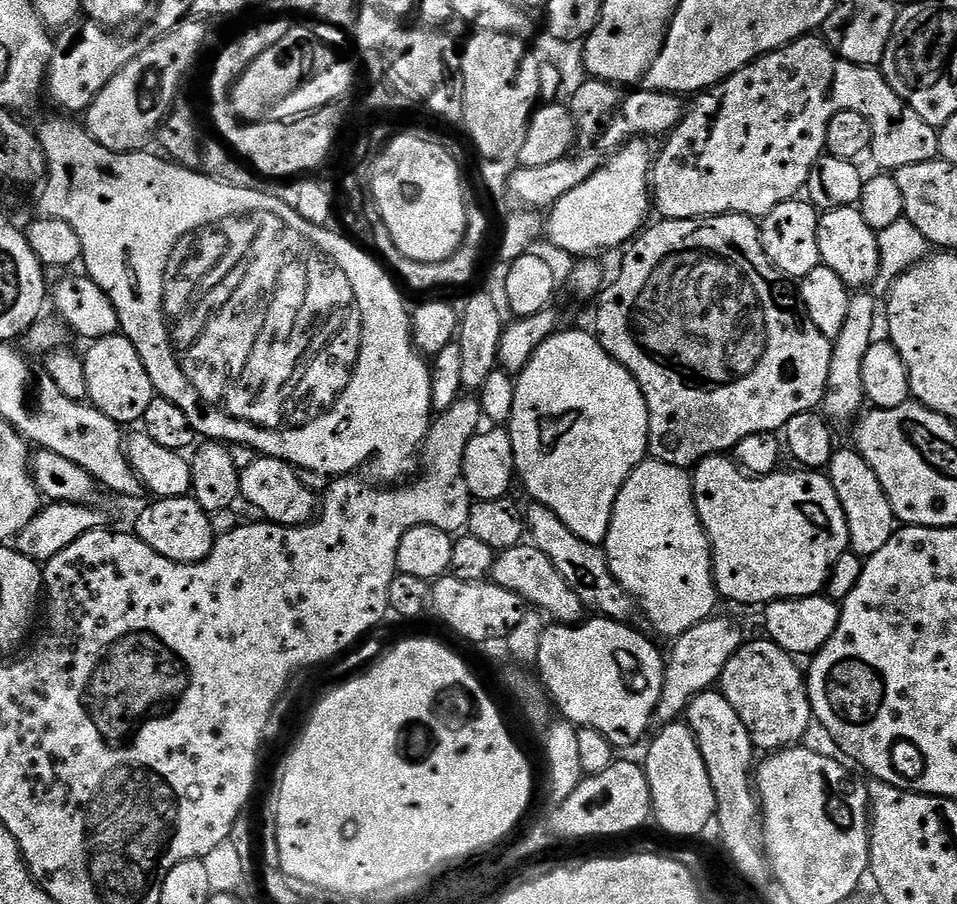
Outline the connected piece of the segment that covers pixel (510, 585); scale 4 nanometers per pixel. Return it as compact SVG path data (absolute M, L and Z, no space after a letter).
M521 542L506 549L505 552L496 552L490 580L491 583L521 596L525 605L539 610L545 617L553 616L551 619L557 624L579 624L585 615L586 609L578 598L578 594L574 594L574 590L570 590L570 586L566 586L566 578L562 578L562 574L558 574L558 570L554 570L554 562L550 562L550 558L546 558L546 554L542 554L542 550L538 550L536 545L531 542Z

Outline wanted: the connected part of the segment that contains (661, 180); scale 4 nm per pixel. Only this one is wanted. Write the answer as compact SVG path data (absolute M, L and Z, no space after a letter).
M816 34L803 36L802 39L795 40L794 43L788 44L785 48L769 52L767 56L759 56L757 60L747 64L742 70L738 70L732 76L727 76L715 88L699 93L693 100L696 101L690 104L690 107L685 111L684 117L678 122L678 126L673 128L663 141L663 144L665 143L664 149L661 152L659 149L650 173L650 200L654 205L655 211L657 208L661 212L659 215L665 220L699 220L701 216L726 216L729 214L763 218L767 216L770 210L774 210L774 206L778 206L787 200L797 199L805 191L810 178L810 170L816 165L817 160L825 155L826 126L830 126L830 118L834 118L834 114L838 114L842 110L854 110L858 114L862 114L866 118L866 122L870 122L870 134L872 135L870 157L872 156L873 162L880 167L877 169L895 170L902 166L918 166L918 162L930 162L937 159L940 155L938 150L939 131L933 125L926 123L895 92L890 86L890 82L886 82L884 73L879 67L866 64L852 64L848 60L843 60Z

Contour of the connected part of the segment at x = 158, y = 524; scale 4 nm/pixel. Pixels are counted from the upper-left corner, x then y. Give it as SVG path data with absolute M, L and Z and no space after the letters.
M191 495L178 498L159 498L151 501L136 516L136 528L134 534L150 550L162 554L162 558L170 558L179 564L197 564L202 562L210 554L210 550L216 545L217 533L212 532L213 517L202 510L200 503L192 499Z

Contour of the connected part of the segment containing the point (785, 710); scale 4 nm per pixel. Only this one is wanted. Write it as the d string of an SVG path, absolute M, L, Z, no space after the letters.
M761 638L761 640L749 639L736 653L726 662L718 681L718 691L734 706L738 718L746 726L746 730L752 736L753 745L761 748L761 753L771 754L780 751L781 748L791 748L799 745L800 740L808 732L808 727L813 727L814 717L810 698L808 697L808 686L805 673L799 668L797 657L791 656L782 646L778 646L772 640Z

